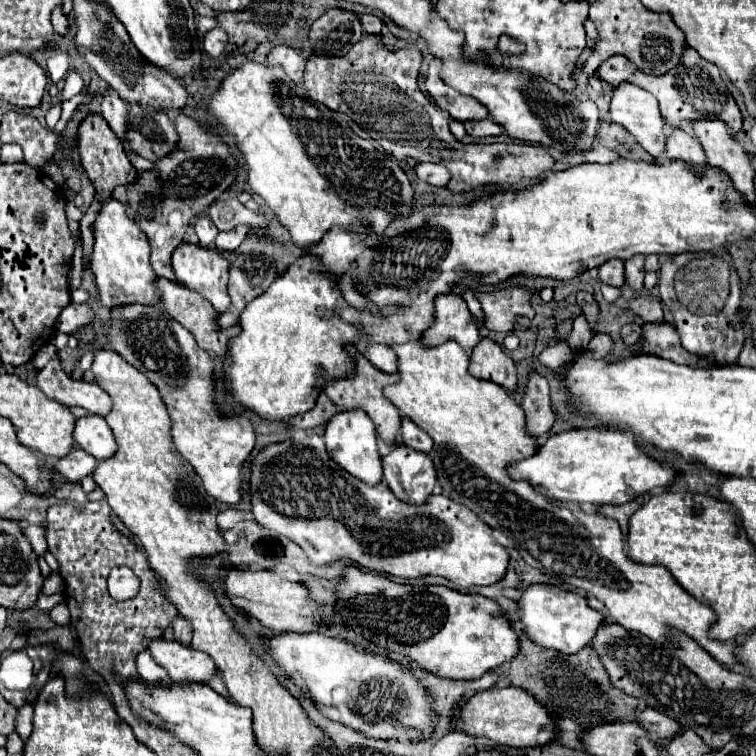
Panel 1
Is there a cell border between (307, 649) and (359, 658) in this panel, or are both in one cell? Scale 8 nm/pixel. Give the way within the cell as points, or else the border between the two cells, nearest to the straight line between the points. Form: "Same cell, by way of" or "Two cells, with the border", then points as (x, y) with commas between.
Same cell, by way of (333, 662)

